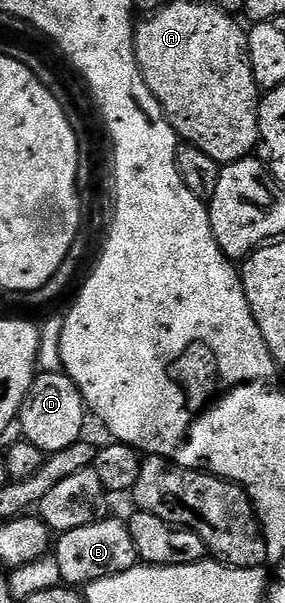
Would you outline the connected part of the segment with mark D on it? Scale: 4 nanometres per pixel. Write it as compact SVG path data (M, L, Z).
M40 373L35 383L29 388L27 398L19 409L17 426L23 429L22 437L37 448L41 448L44 455L50 456L69 448L69 444L77 444L84 437L83 425L89 419L89 411L83 405L83 397L73 384L68 374Z

